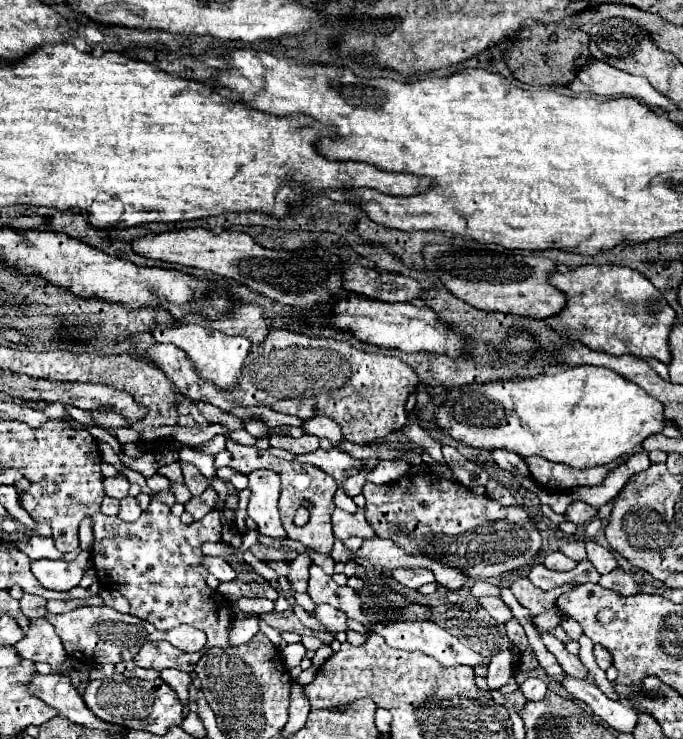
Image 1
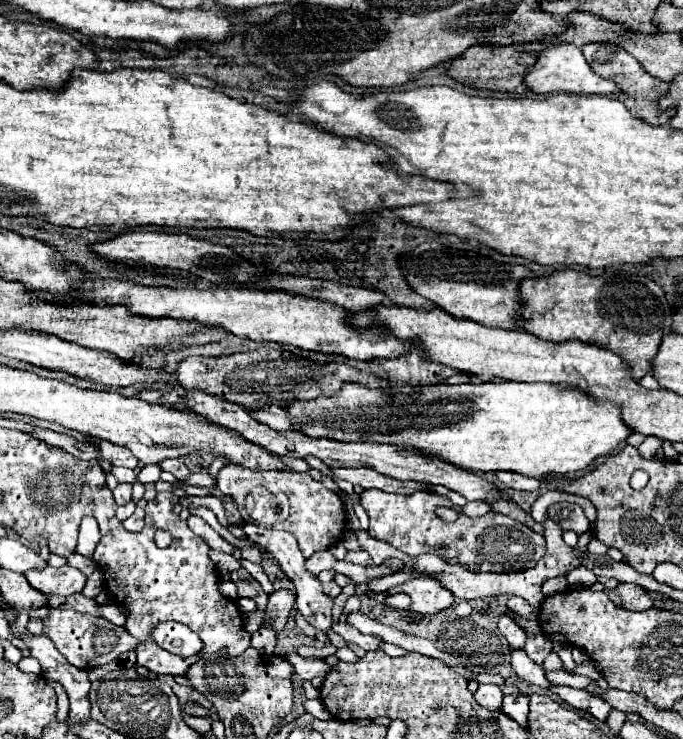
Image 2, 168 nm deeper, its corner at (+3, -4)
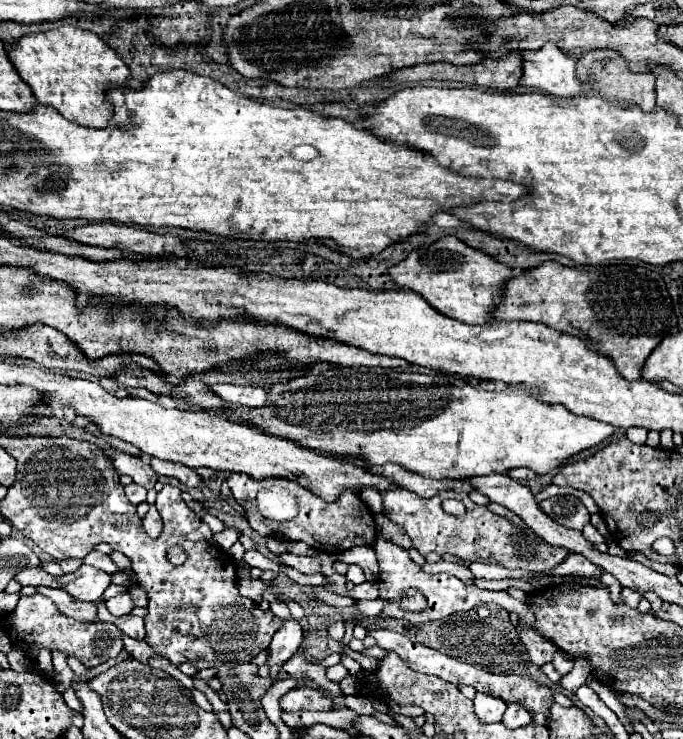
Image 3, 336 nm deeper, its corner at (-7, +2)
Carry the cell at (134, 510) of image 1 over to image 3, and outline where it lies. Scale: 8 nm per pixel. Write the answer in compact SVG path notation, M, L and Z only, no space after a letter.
M151 507L151 509L149 509L147 517L143 519L143 527L145 527L147 535L149 535L149 537L153 537L153 539L157 539L157 537L161 535L161 531L163 531L163 521L161 521L161 515L157 513L157 509L155 509L155 507Z

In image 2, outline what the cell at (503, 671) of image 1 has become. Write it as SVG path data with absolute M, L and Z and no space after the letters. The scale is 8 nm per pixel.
M479 685L479 689L475 691L475 701L483 707L487 707L489 711L497 711L501 707L503 701L503 691L499 685Z

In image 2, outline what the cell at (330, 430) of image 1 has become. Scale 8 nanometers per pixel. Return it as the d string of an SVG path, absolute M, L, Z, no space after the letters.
M269 407L269 409L261 409L261 411L251 411L251 417L255 417L259 423L269 425L275 431L295 431L295 429L299 429L299 425L291 423L291 419L287 417L287 413L281 407Z

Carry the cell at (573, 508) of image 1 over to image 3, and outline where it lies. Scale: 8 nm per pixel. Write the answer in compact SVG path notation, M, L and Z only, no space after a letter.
M573 495L545 499L539 503L539 507L543 509L543 513L547 513L547 517L551 517L555 523L559 523L567 529L581 531L583 525L589 521L589 511Z

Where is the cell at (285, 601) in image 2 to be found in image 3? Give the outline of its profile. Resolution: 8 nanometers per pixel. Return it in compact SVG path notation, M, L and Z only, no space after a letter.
M285 621L285 625L275 633L275 637L269 645L267 665L269 665L271 679L277 679L277 673L281 671L283 663L299 649L301 641L303 641L301 627L295 621Z

